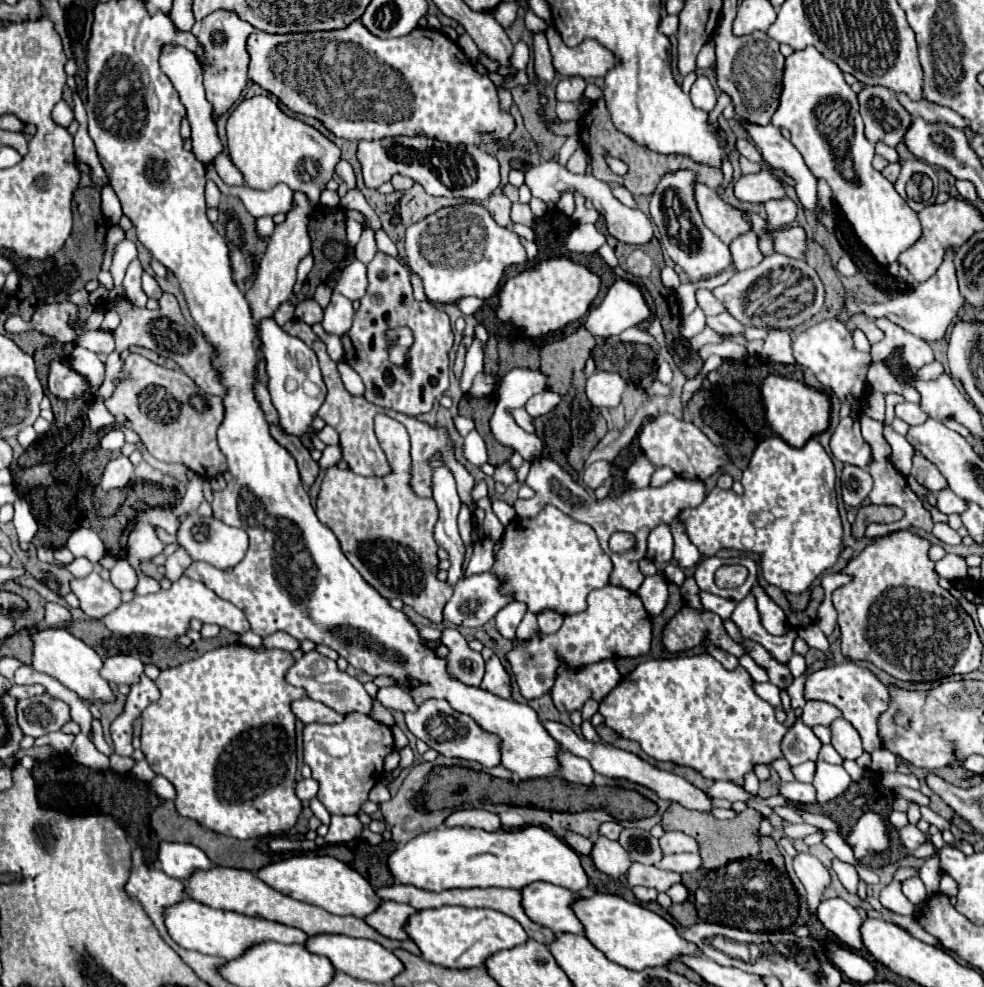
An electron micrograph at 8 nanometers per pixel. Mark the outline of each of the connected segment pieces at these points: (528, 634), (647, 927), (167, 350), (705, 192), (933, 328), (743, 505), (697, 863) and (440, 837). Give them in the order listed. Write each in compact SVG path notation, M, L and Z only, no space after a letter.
M526 612L518 630L516 630L516 638L518 640L530 640L534 634L538 632L538 622L536 622L536 614Z
M594 892L572 902L572 910L584 926L586 938L612 962L630 968L644 970L646 966L666 966L680 954L700 954L698 948L680 938L676 928L662 916L646 910L640 904L626 902L616 894Z
M162 294L162 298L158 300L160 308L158 310L148 310L148 308L138 308L128 300L122 300L118 304L118 312L120 312L120 326L116 328L116 350L124 352L130 346L144 346L150 348L154 352L158 352L160 356L172 358L174 362L180 364L180 368L196 382L196 386L200 390L204 390L206 394L216 394L216 396L224 396L224 386L218 382L216 378L216 370L210 364L210 346L206 344L204 336L184 320L178 302L172 294Z
M696 184L694 192L696 192L696 202L704 224L714 234L718 234L718 238L724 244L730 244L734 238L744 234L744 230L752 228L750 222L746 220L746 212L724 202L718 196L718 190L708 188L704 184Z
M948 250L938 272L930 280L926 280L918 288L914 288L912 292L902 294L898 298L892 298L886 304L866 304L862 300L848 302L848 310L844 310L844 306L842 306L838 312L838 318L842 322L848 322L848 314L856 314L856 310L864 310L864 314L868 314L868 318L888 318L890 322L898 324L906 332L910 332L926 342L936 342L936 340L944 338L948 326L952 324L952 320L956 320L958 310L964 306L964 298L958 292L956 270L954 270L952 258L954 258L954 254L952 254L952 250Z
M770 436L756 446L750 464L744 470L742 496L732 490L714 488L700 506L682 510L680 520L686 524L686 534L702 556L714 556L724 548L754 554L760 560L768 584L774 584L784 592L800 594L814 582L814 578L832 568L840 554L842 522L836 508L834 484L834 464L816 438L810 438L802 448L792 448L780 436Z
M672 854L672 856L664 856L660 862L656 862L656 866L662 870L684 874L684 872L702 868L702 860L700 860L700 854Z
M526 826L520 830L486 832L480 828L446 828L424 832L388 858L388 868L398 884L412 884L422 890L442 892L448 888L514 888L520 890L532 882L550 882L572 892L588 886L580 856L560 840L552 830Z

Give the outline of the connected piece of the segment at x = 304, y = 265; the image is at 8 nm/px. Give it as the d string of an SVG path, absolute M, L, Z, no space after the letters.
M311 253L308 256L306 256L306 258L304 258L302 262L300 262L300 264L298 265L297 280L296 280L296 284L293 287L292 296L290 297L290 300L292 301L294 306L296 306L299 302L297 300L296 295L301 290L304 281L306 280L309 272L313 268L313 265L314 265L314 261Z

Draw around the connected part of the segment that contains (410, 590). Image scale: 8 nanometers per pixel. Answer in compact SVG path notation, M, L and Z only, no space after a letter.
M382 412L374 418L374 426L376 426L378 442L388 456L390 472L386 476L366 478L354 474L352 470L340 470L336 466L328 468L320 486L316 514L318 520L336 534L342 552L370 586L374 586L384 598L388 600L400 598L404 604L412 606L420 616L426 616L434 624L440 624L444 620L442 608L450 600L454 588L448 586L448 582L438 580L438 556L436 556L438 546L432 534L436 526L436 502L432 502L432 498L416 496L410 486L412 458L410 458L410 440L406 428Z

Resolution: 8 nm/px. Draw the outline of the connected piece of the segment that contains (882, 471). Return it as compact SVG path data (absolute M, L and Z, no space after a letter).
M862 414L862 418L860 418L860 424L862 424L862 436L864 436L864 440L870 444L870 448L872 448L872 462L870 462L870 466L868 466L868 472L870 472L870 476L874 478L874 488L872 488L872 492L870 492L870 502L872 504L888 504L888 506L898 506L898 508L902 508L906 514L904 514L904 518L900 520L900 522L892 522L892 524L868 524L868 528L866 528L866 538L876 538L876 536L884 536L884 534L890 534L890 532L894 532L894 530L898 530L898 528L922 528L922 530L932 530L932 516L930 516L930 512L924 508L924 504L922 504L922 500L910 490L910 486L908 486L908 482L906 482L906 476L890 462L890 446L888 446L888 442L884 440L884 436L882 436L882 422L876 422L876 420L872 420L872 418L868 418L866 414Z

